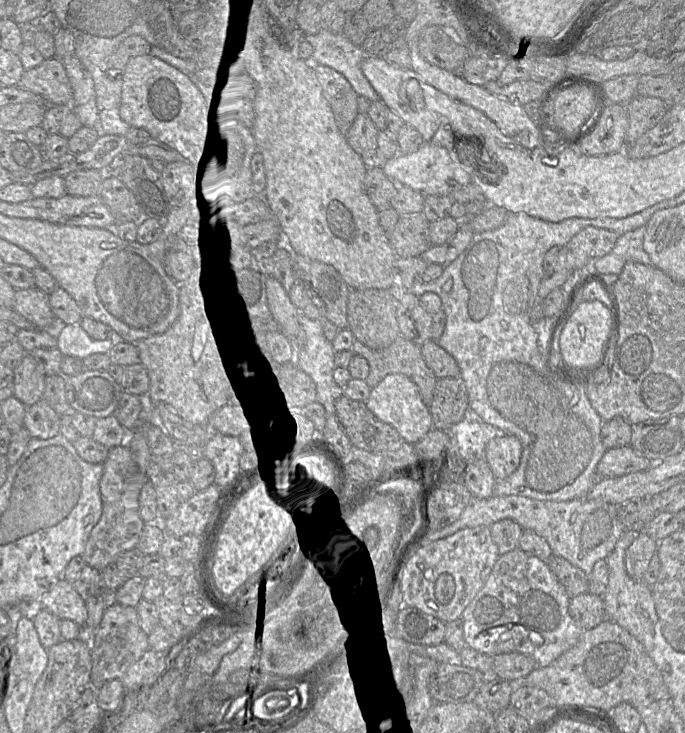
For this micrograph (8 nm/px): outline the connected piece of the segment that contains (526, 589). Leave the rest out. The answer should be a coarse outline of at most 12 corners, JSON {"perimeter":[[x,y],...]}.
{"perimeter":[[498,557],[464,647],[546,667],[583,632],[546,562]]}

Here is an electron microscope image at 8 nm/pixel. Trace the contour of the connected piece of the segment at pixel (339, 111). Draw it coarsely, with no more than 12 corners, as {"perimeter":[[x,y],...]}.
{"perimeter":[[313,65],[322,94],[346,137],[358,94],[330,67]]}

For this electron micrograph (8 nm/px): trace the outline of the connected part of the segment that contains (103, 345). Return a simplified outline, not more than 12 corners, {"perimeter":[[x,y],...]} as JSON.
{"perimeter":[[80,323],[56,329],[63,356],[108,353],[116,340],[94,340]]}

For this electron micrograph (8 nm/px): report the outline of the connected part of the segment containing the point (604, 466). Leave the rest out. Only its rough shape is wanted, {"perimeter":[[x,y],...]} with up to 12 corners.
{"perimeter":[[630,445],[609,448],[597,478],[645,470],[648,458]]}

